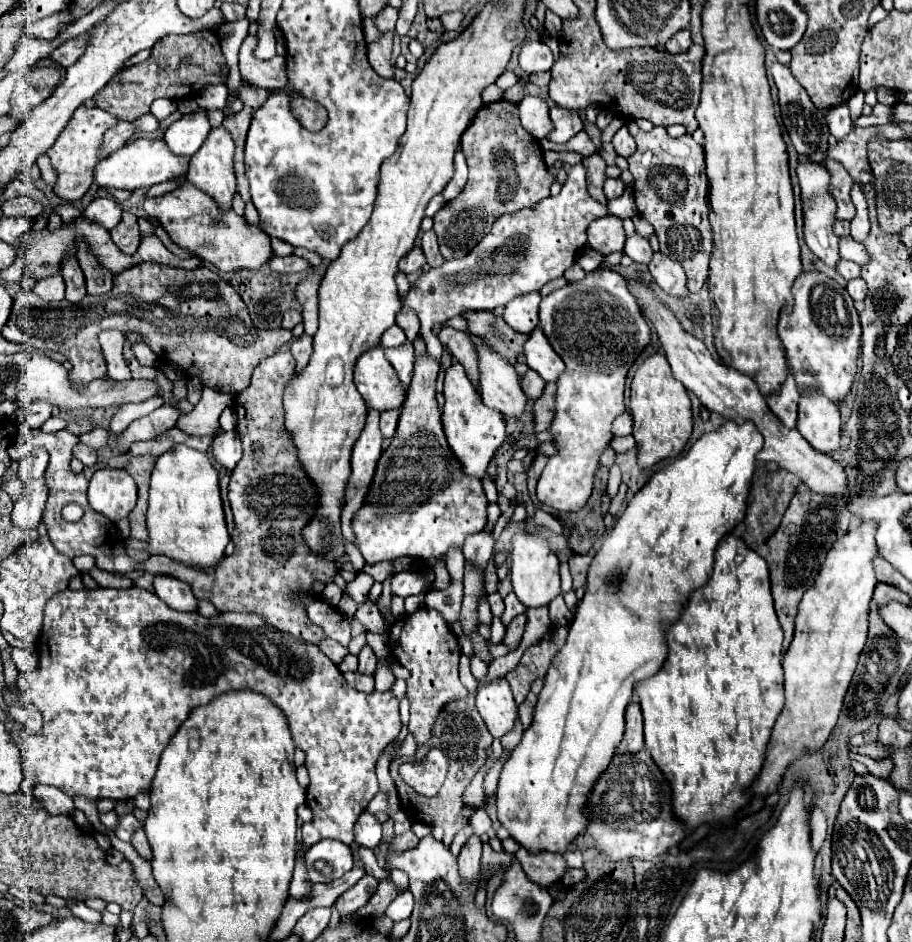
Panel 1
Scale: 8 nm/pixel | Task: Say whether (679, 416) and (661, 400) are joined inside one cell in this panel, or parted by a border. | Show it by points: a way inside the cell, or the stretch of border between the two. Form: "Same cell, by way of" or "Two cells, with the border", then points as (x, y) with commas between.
Same cell, by way of (667, 414)

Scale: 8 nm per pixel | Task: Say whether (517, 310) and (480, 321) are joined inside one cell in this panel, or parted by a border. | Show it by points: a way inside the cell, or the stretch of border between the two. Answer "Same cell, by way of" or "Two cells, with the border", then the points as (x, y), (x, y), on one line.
Two cells, with the border (502, 317), (507, 321), (507, 324), (511, 328), (514, 328), (518, 333), (530, 334)

